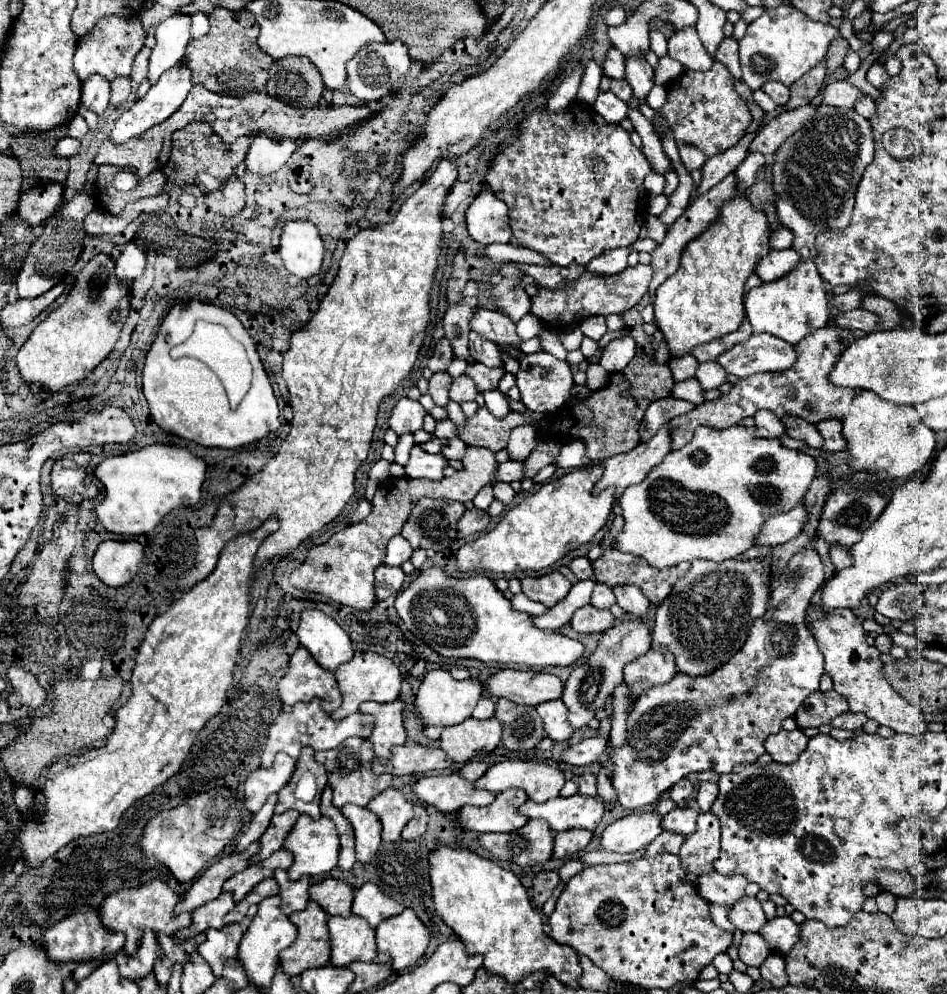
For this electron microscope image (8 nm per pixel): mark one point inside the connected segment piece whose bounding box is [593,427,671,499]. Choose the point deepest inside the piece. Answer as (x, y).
(620, 471)

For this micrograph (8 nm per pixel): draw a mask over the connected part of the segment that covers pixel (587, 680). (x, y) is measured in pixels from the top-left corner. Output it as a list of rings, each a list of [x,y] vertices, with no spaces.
[[[623,621],[611,629],[607,629],[599,641],[599,647],[595,653],[577,669],[571,671],[569,679],[565,681],[563,689],[563,703],[567,707],[567,717],[573,729],[583,729],[589,725],[591,719],[595,719],[595,711],[603,709],[607,701],[613,697],[613,691],[623,683],[623,667],[641,653],[647,653],[651,649],[651,633],[641,621]]]

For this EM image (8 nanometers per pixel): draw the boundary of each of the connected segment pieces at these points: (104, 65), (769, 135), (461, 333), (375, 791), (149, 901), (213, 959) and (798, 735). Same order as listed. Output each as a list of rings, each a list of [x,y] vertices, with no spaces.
[[[105,17],[97,29],[85,39],[79,41],[77,51],[75,51],[75,73],[81,81],[85,81],[91,75],[101,75],[107,81],[113,81],[117,77],[129,77],[131,75],[131,65],[139,49],[145,45],[145,29],[141,29],[139,17],[123,19],[123,17]]]
[[[807,103],[805,107],[797,107],[793,111],[785,111],[777,117],[773,117],[771,121],[767,121],[761,127],[761,131],[753,139],[749,151],[761,151],[763,155],[771,157],[789,135],[799,131],[803,125],[807,125],[815,117],[817,109],[819,109],[817,105]]]
[[[469,303],[451,305],[443,317],[445,337],[451,341],[451,347],[455,351],[455,357],[461,357],[467,361],[467,365],[475,365],[475,359],[469,355],[467,343],[469,343],[469,319],[473,317],[473,309]]]
[[[351,737],[335,749],[315,753],[315,761],[323,763],[327,773],[329,773],[329,787],[333,789],[333,805],[335,807],[341,809],[347,803],[367,807],[367,803],[373,797],[377,797],[379,793],[383,793],[385,789],[391,787],[391,775],[381,775],[381,777],[373,775],[373,771],[371,771],[373,757],[375,757],[373,745],[367,739],[361,739],[361,737]]]
[[[161,879],[151,881],[149,885],[143,885],[139,889],[123,889],[117,893],[111,893],[101,909],[99,909],[99,917],[101,923],[105,925],[105,929],[113,931],[113,933],[125,933],[127,941],[125,941],[125,953],[129,957],[133,957],[141,945],[143,933],[145,929],[153,929],[153,933],[165,933],[165,935],[175,935],[179,929],[185,929],[191,925],[191,915],[189,913],[181,913],[175,915],[173,907],[177,905],[179,895],[175,891],[169,889],[169,885]]]
[[[249,907],[247,917],[241,923],[233,923],[233,925],[225,925],[223,929],[209,929],[205,935],[207,939],[199,945],[199,955],[209,963],[211,971],[215,977],[221,977],[223,971],[223,961],[237,957],[237,947],[241,937],[245,935],[249,923],[253,921],[257,913],[257,907]]]
[[[779,731],[777,735],[769,735],[765,739],[765,751],[777,763],[793,763],[803,753],[809,737],[801,731]]]

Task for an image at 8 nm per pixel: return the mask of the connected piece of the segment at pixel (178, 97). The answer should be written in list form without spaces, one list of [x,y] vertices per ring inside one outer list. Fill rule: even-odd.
[[[181,59],[175,67],[167,69],[167,71],[159,77],[159,81],[147,91],[145,97],[137,99],[137,101],[133,103],[133,107],[131,107],[129,111],[125,111],[125,113],[117,119],[117,123],[115,123],[115,127],[113,127],[111,135],[109,135],[109,139],[111,139],[115,145],[121,145],[121,143],[125,143],[125,141],[129,141],[129,139],[133,139],[133,137],[139,137],[139,135],[145,133],[149,127],[153,127],[153,125],[157,125],[157,123],[163,123],[169,115],[173,115],[173,113],[179,109],[179,105],[185,101],[185,97],[187,97],[187,93],[189,93],[191,87],[193,87],[193,83],[191,83],[189,61]]]

